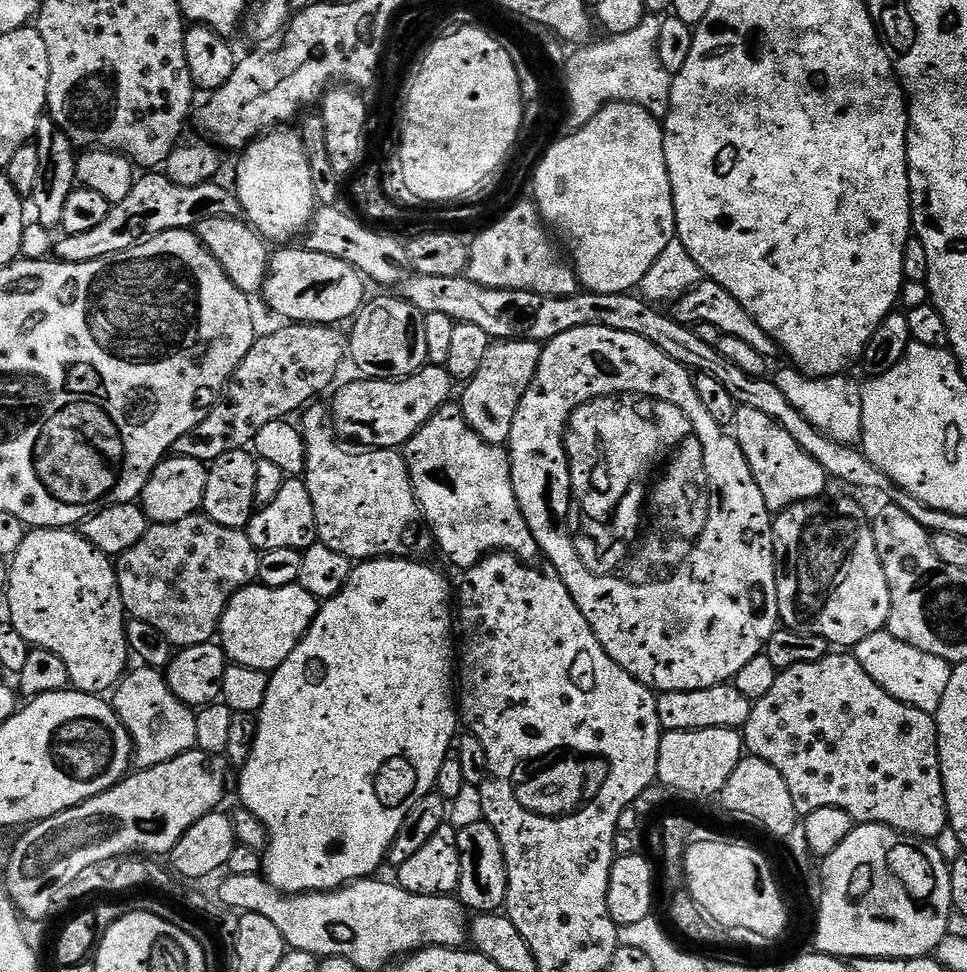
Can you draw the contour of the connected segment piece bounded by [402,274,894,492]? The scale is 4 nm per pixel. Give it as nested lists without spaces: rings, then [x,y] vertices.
[[[413,275],[402,288],[403,299],[409,300],[419,312],[425,316],[430,314],[446,314],[446,318],[455,320],[457,324],[479,326],[486,330],[493,341],[502,340],[534,340],[547,342],[558,338],[558,334],[566,334],[566,330],[574,330],[578,326],[606,326],[610,330],[622,330],[626,334],[638,334],[646,338],[646,342],[654,342],[658,350],[670,354],[674,362],[696,374],[710,374],[717,382],[726,386],[730,398],[736,405],[750,410],[758,410],[766,414],[766,418],[774,418],[818,466],[833,481],[841,480],[852,488],[865,488],[868,492],[893,491],[894,485],[878,466],[869,462],[859,447],[842,445],[819,432],[790,404],[789,399],[778,390],[772,378],[751,376],[738,370],[734,362],[726,362],[722,358],[719,347],[702,342],[698,338],[695,327],[679,324],[671,315],[668,316],[659,307],[632,292],[618,294],[598,294],[587,290],[574,296],[540,296],[536,292],[514,292],[483,288],[478,282],[468,279],[467,275],[454,278],[434,278],[433,276]]]

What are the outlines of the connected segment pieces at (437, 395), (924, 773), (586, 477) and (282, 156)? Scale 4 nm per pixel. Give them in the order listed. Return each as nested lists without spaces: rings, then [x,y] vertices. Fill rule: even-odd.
[[[425,366],[420,369],[414,376],[407,376],[404,380],[369,380],[367,378],[356,378],[353,384],[348,384],[340,393],[336,396],[336,401],[330,404],[330,416],[334,421],[334,431],[337,437],[343,438],[344,436],[348,440],[353,440],[356,446],[359,446],[364,450],[371,450],[374,448],[391,448],[393,450],[400,450],[407,445],[410,438],[414,438],[414,434],[418,434],[418,430],[422,430],[422,426],[426,426],[426,422],[430,422],[430,418],[434,418],[434,414],[440,409],[440,407],[446,403],[449,403],[453,399],[452,387],[454,387],[454,381],[449,374],[447,367],[444,366]]]
[[[830,654],[818,662],[806,662],[802,666],[783,669],[777,675],[770,694],[766,694],[766,698],[753,703],[750,718],[742,729],[745,749],[751,755],[762,758],[762,762],[770,762],[770,766],[774,766],[774,770],[778,770],[778,774],[782,774],[786,786],[790,786],[790,798],[794,798],[794,806],[801,817],[808,816],[814,810],[841,808],[846,810],[846,814],[850,814],[850,818],[856,824],[881,824],[906,836],[914,836],[929,842],[935,841],[937,839],[935,836],[942,835],[949,827],[935,719],[929,713],[909,704],[898,702],[898,698],[886,694],[886,690],[882,690],[882,686],[878,686],[878,682],[874,682],[874,678],[870,678],[870,674],[866,674],[866,670],[862,670],[855,655],[840,655],[844,656]]]
[[[621,394],[618,396],[600,396],[596,400],[586,402],[582,406],[578,406],[578,410],[572,412],[572,416],[568,419],[568,427],[564,434],[564,448],[568,452],[568,465],[570,466],[570,474],[572,475],[572,495],[575,503],[580,508],[580,516],[584,519],[584,533],[575,537],[576,549],[582,558],[582,562],[591,572],[597,572],[600,576],[617,575],[633,584],[658,584],[662,580],[669,579],[677,568],[683,565],[684,561],[692,555],[694,545],[699,541],[700,535],[704,532],[704,527],[708,521],[708,475],[704,469],[704,455],[702,454],[702,442],[696,436],[694,426],[690,422],[690,418],[686,418],[686,414],[682,414],[682,410],[678,406],[674,406],[665,400],[656,400],[653,396],[638,396],[635,394]]]
[[[273,130],[243,149],[234,183],[241,213],[265,240],[276,246],[299,241],[307,233],[318,207],[304,141],[295,131],[288,131],[292,130]]]

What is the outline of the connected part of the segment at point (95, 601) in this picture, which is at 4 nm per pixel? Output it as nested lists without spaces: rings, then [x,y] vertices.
[[[25,531],[22,546],[10,557],[6,595],[7,619],[14,630],[33,648],[58,654],[66,662],[68,683],[75,691],[108,694],[124,679],[130,653],[116,566],[79,531]]]

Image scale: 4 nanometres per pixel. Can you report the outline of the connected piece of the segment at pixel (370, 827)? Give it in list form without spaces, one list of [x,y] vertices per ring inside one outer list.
[[[385,558],[385,559],[383,559],[383,560],[365,560],[365,561],[363,561],[363,562],[360,562],[360,563],[357,563],[357,564],[356,564],[356,565],[355,565],[355,567],[353,567],[353,569],[352,569],[352,577],[351,577],[351,578],[350,578],[350,582],[349,582],[349,583],[348,583],[348,584],[347,584],[347,586],[346,586],[346,587],[344,587],[344,589],[343,589],[343,590],[341,590],[341,592],[340,592],[340,593],[339,593],[339,594],[337,594],[337,595],[336,595],[336,596],[335,596],[335,597],[334,597],[334,598],[330,598],[330,599],[329,599],[329,600],[326,600],[326,601],[323,601],[323,603],[321,603],[321,604],[320,604],[320,605],[319,605],[319,608],[318,608],[318,611],[317,611],[317,614],[316,614],[316,617],[315,617],[315,618],[314,618],[314,622],[313,622],[313,623],[312,623],[312,625],[311,625],[311,626],[310,626],[310,630],[309,630],[309,631],[308,631],[308,632],[307,632],[307,634],[305,634],[305,636],[304,636],[304,637],[303,637],[303,638],[302,638],[302,642],[301,642],[301,643],[300,643],[300,644],[299,644],[299,646],[298,646],[298,647],[296,647],[296,649],[295,649],[295,650],[294,650],[294,654],[290,654],[290,658],[286,658],[286,662],[282,662],[282,666],[278,666],[278,667],[277,667],[277,668],[276,668],[276,670],[275,670],[275,672],[273,672],[273,673],[271,673],[271,675],[269,675],[269,678],[268,678],[268,689],[267,689],[267,690],[266,690],[266,702],[262,702],[262,706],[261,706],[261,707],[260,707],[260,711],[259,711],[259,713],[258,713],[258,719],[257,719],[257,720],[256,720],[256,721],[255,721],[255,723],[256,723],[256,737],[255,737],[255,738],[254,738],[254,740],[253,740],[253,748],[252,748],[252,756],[251,756],[251,757],[250,757],[250,759],[249,759],[249,761],[248,761],[248,763],[247,763],[247,764],[245,764],[245,766],[244,766],[244,768],[241,768],[241,769],[239,769],[239,772],[238,772],[238,776],[240,776],[240,801],[239,801],[239,803],[240,803],[240,804],[241,804],[241,805],[243,805],[243,807],[245,807],[245,808],[247,808],[247,809],[248,809],[248,812],[249,812],[249,813],[250,813],[250,814],[254,814],[254,818],[258,818],[258,822],[262,822],[262,823],[263,823],[263,824],[264,824],[264,825],[265,825],[265,826],[266,826],[266,830],[267,830],[267,831],[268,831],[268,846],[267,846],[267,848],[265,848],[265,849],[264,849],[264,851],[263,851],[263,853],[262,853],[262,859],[264,859],[264,869],[262,869],[262,875],[263,875],[263,877],[264,877],[264,879],[266,879],[266,880],[268,880],[268,881],[270,881],[270,883],[271,883],[271,884],[272,884],[272,885],[273,885],[273,886],[275,886],[275,888],[277,888],[277,889],[278,889],[278,890],[279,890],[279,891],[280,891],[280,893],[282,893],[282,894],[303,894],[303,893],[305,893],[305,892],[335,892],[335,891],[336,891],[336,889],[337,889],[337,888],[343,888],[343,887],[344,887],[344,885],[345,885],[345,884],[354,884],[354,883],[356,883],[356,881],[358,881],[358,880],[363,880],[363,879],[365,879],[365,878],[368,878],[368,877],[371,877],[371,876],[372,876],[372,875],[373,875],[373,874],[376,874],[376,873],[379,873],[379,872],[376,872],[376,871],[378,871],[378,870],[379,870],[379,868],[380,868],[380,863],[381,863],[381,864],[382,864],[382,865],[383,865],[383,864],[384,864],[384,863],[385,863],[385,861],[387,861],[387,859],[388,859],[388,851],[389,851],[389,850],[391,850],[391,848],[392,848],[392,844],[393,844],[393,843],[394,843],[394,842],[395,842],[395,840],[396,840],[396,839],[397,839],[397,838],[398,838],[398,834],[399,834],[399,833],[400,833],[400,831],[401,831],[401,830],[402,830],[402,826],[403,826],[403,825],[404,825],[404,823],[405,823],[405,822],[406,822],[406,818],[407,818],[407,817],[408,817],[408,816],[409,816],[409,814],[410,814],[410,813],[412,813],[412,811],[413,811],[413,810],[414,810],[414,806],[415,806],[415,805],[416,805],[416,804],[417,804],[417,803],[418,803],[418,802],[422,802],[422,798],[426,798],[426,797],[427,797],[427,796],[429,796],[429,794],[430,794],[430,793],[431,793],[431,792],[432,792],[432,791],[433,791],[433,789],[435,789],[435,787],[436,787],[436,779],[437,779],[437,778],[438,778],[438,770],[442,770],[442,762],[443,762],[443,761],[444,761],[444,759],[445,759],[445,758],[447,758],[447,756],[449,756],[449,755],[450,755],[450,753],[451,753],[451,752],[452,752],[452,751],[453,751],[453,748],[454,748],[454,741],[455,741],[455,740],[456,740],[456,739],[457,739],[457,736],[458,736],[458,731],[457,731],[457,732],[456,732],[456,720],[457,720],[457,724],[458,724],[458,696],[457,696],[457,693],[456,693],[456,692],[455,692],[455,691],[454,691],[454,644],[453,644],[453,648],[452,648],[452,628],[453,628],[453,632],[454,632],[454,584],[451,584],[451,582],[450,582],[450,581],[448,581],[448,580],[447,580],[447,578],[446,578],[446,577],[444,577],[444,576],[443,576],[443,574],[442,574],[442,573],[440,573],[440,572],[439,572],[439,570],[438,570],[438,569],[436,569],[436,568],[431,568],[431,566],[430,566],[430,565],[428,565],[428,564],[424,564],[424,563],[428,563],[428,562],[421,562],[421,561],[420,561],[420,560],[419,560],[419,559],[416,559],[416,558]]]

